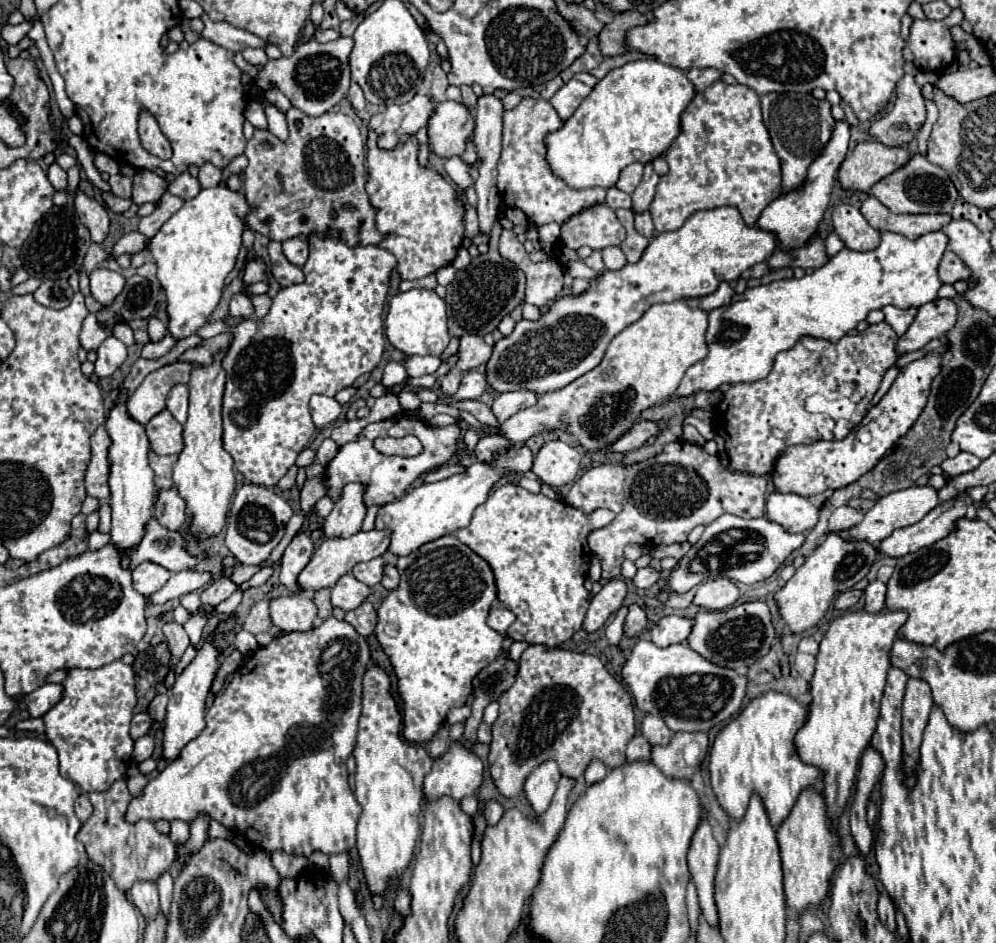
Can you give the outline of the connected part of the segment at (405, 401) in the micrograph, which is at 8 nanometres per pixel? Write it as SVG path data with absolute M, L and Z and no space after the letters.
M403 391L399 394L399 402L405 411L418 409L421 404L420 399L413 392L409 391Z

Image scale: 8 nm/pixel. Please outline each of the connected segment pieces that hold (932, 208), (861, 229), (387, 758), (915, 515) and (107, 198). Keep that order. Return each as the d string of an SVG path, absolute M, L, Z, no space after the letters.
M911 154L907 164L895 170L893 174L889 174L887 178L879 180L871 188L871 194L895 214L905 214L905 212L907 214L939 214L939 212L951 214L953 202L959 198L947 172L927 162L927 158L921 154Z
M841 204L833 210L833 228L849 250L867 252L879 246L879 232L867 224L857 208L849 204Z
M377 666L367 668L363 676L363 712L359 718L359 734L353 756L357 762L355 798L361 804L357 850L377 908L383 904L381 892L387 886L387 878L403 874L413 856L423 802L421 782L433 762L423 744L411 744L403 738L401 728L403 722L391 694L389 674Z
M911 486L905 490L897 490L883 496L879 502L875 502L875 506L867 512L865 520L853 528L843 530L843 536L859 536L859 540L871 540L871 544L879 544L881 540L891 536L893 530L919 522L937 506L939 506L939 496L937 496L937 490L931 486Z
M101 192L101 198L103 198L105 206L107 206L109 210L113 210L113 212L125 212L125 210L133 204L131 200L119 198L119 196L115 196L113 192Z

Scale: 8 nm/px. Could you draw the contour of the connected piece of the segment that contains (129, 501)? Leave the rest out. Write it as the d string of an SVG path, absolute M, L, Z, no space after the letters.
M121 392L119 402L113 406L113 410L107 416L107 432L113 440L109 460L111 460L111 476L109 476L109 488L111 488L111 510L113 510L113 526L111 526L111 542L119 548L131 548L139 544L145 532L145 522L153 514L153 494L155 494L155 482L153 482L153 470L149 468L147 452L149 452L149 440L145 434L145 428L131 420L125 410L127 394Z

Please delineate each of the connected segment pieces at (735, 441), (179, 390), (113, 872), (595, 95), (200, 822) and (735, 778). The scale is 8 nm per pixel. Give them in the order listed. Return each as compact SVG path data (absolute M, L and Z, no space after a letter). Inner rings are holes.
M887 322L871 324L867 330L847 334L839 342L801 336L791 350L777 354L767 378L733 384L719 402L719 412L713 416L715 432L725 438L729 468L765 476L773 472L777 458L789 446L817 440L843 440L867 414L863 408L867 408L867 402L877 392L883 374L897 362L897 340L895 330ZM813 394L821 394L827 400L849 398L859 408L849 418L839 420L819 412L811 414L805 410L805 400Z
M177 384L171 388L169 396L167 396L167 410L181 422L185 424L187 420L187 396L189 396L189 390L187 390L187 384Z
M117 780L105 792L91 792L89 800L95 810L91 818L81 826L77 836L77 840L85 844L89 858L99 864L123 892L129 890L135 880L157 880L157 876L171 866L177 854L171 838L159 834L153 822L139 820L139 824L127 824L123 820L123 812L127 811L131 798L125 780Z
M651 58L627 62L625 66L611 70L601 82L597 82L593 92L581 102L577 112L563 124L563 128L547 136L547 162L551 170L571 188L615 186L619 172L625 166L633 162L647 164L665 154L665 150L681 134L681 118L695 94L697 92L693 82L681 68L661 64Z
M197 816L191 822L191 840L187 844L181 844L179 846L179 860L181 862L187 858L187 854L197 852L209 840L207 838L207 826L209 826L209 820L205 816Z
M767 692L751 700L749 706L717 734L709 752L711 786L719 804L731 818L741 820L745 816L749 794L755 790L763 798L771 824L777 828L789 816L799 792L821 778L821 770L803 764L795 752L793 740L807 722L807 716L807 708L795 698L781 692Z

